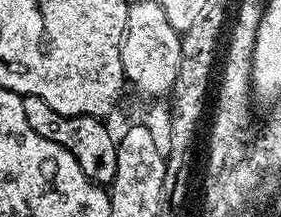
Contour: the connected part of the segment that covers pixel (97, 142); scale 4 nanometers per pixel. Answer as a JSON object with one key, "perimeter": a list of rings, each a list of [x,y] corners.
{"perimeter":[[[25,97],[22,111],[26,111],[26,123],[42,139],[50,139],[50,143],[58,143],[58,147],[66,147],[74,159],[78,159],[78,167],[86,171],[86,175],[95,185],[111,186],[114,171],[118,171],[118,151],[116,150],[117,138],[112,137],[110,130],[104,126],[105,122],[98,117],[71,117],[58,115],[54,107],[49,107],[37,97]]]}

